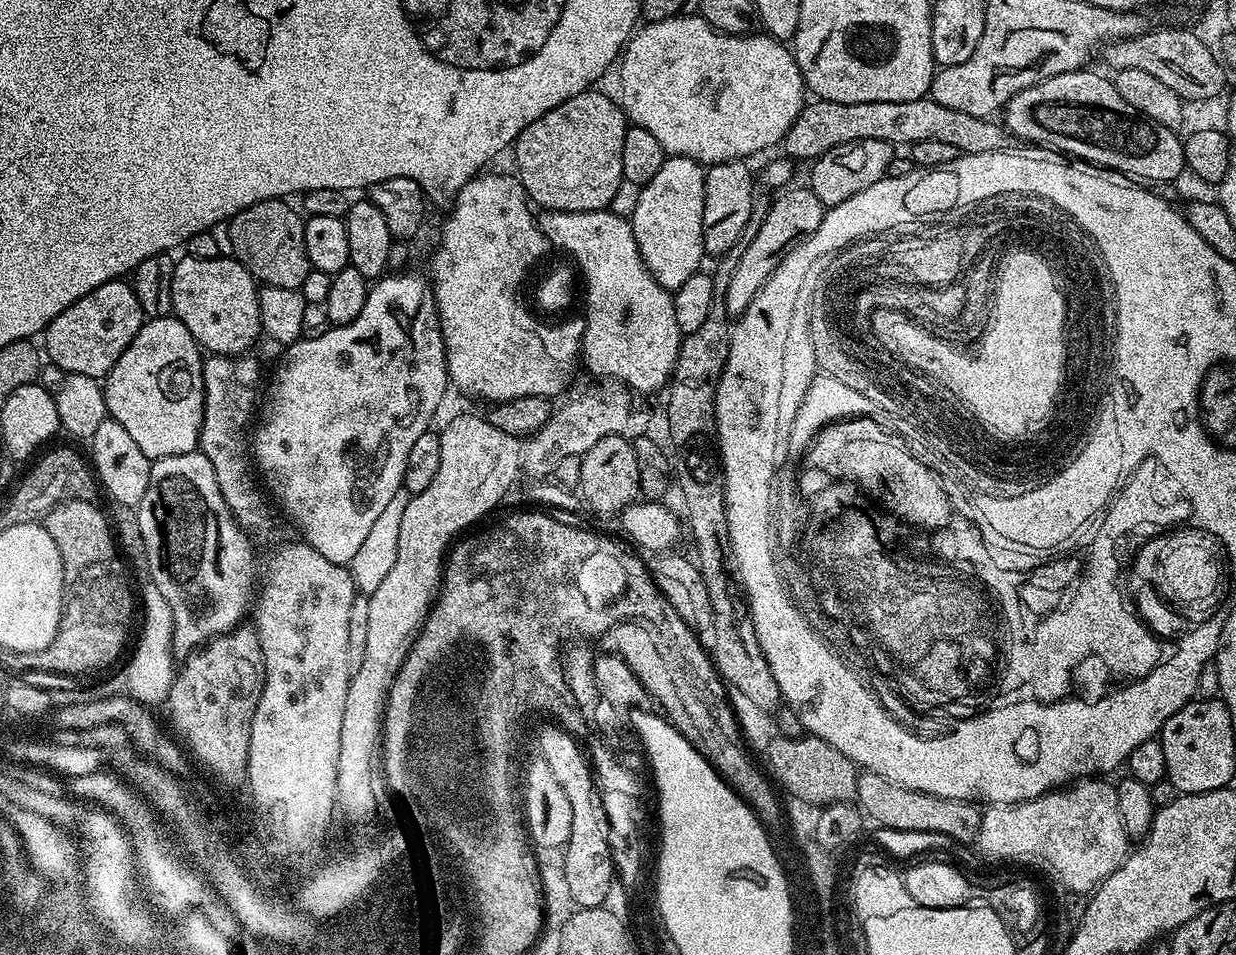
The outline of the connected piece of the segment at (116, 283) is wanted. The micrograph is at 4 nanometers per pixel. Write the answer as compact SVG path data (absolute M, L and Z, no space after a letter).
M127 279L111 280L78 298L58 318L48 323L42 333L43 351L65 374L74 373L103 378L122 358L122 350L134 342L134 334L145 322L144 311Z

